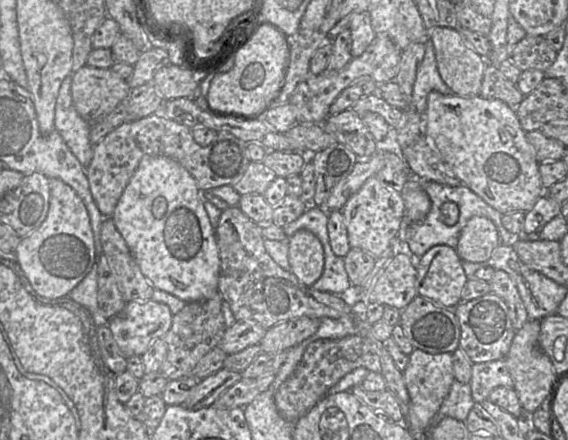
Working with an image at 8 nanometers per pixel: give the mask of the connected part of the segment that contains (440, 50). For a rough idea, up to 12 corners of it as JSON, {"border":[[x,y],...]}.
{"border":[[434,27],[440,76],[453,94],[477,96],[487,60],[455,28]]}

